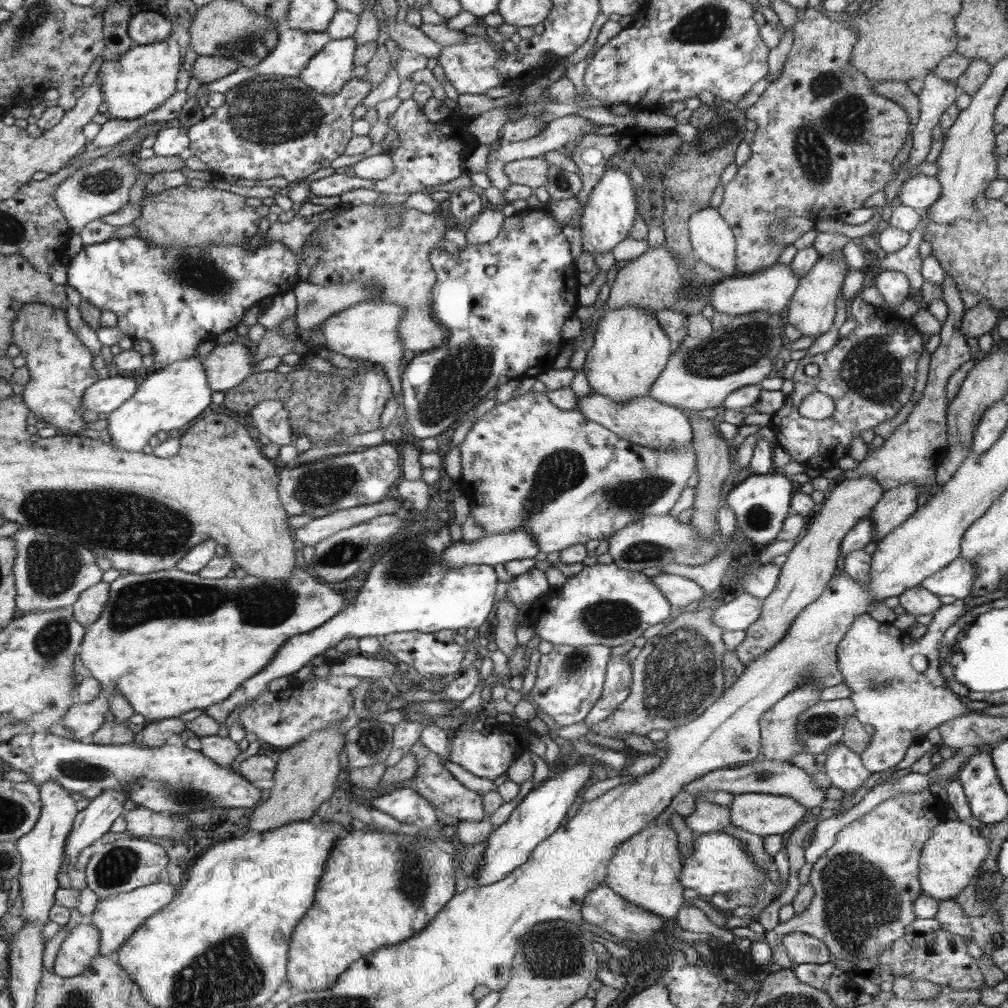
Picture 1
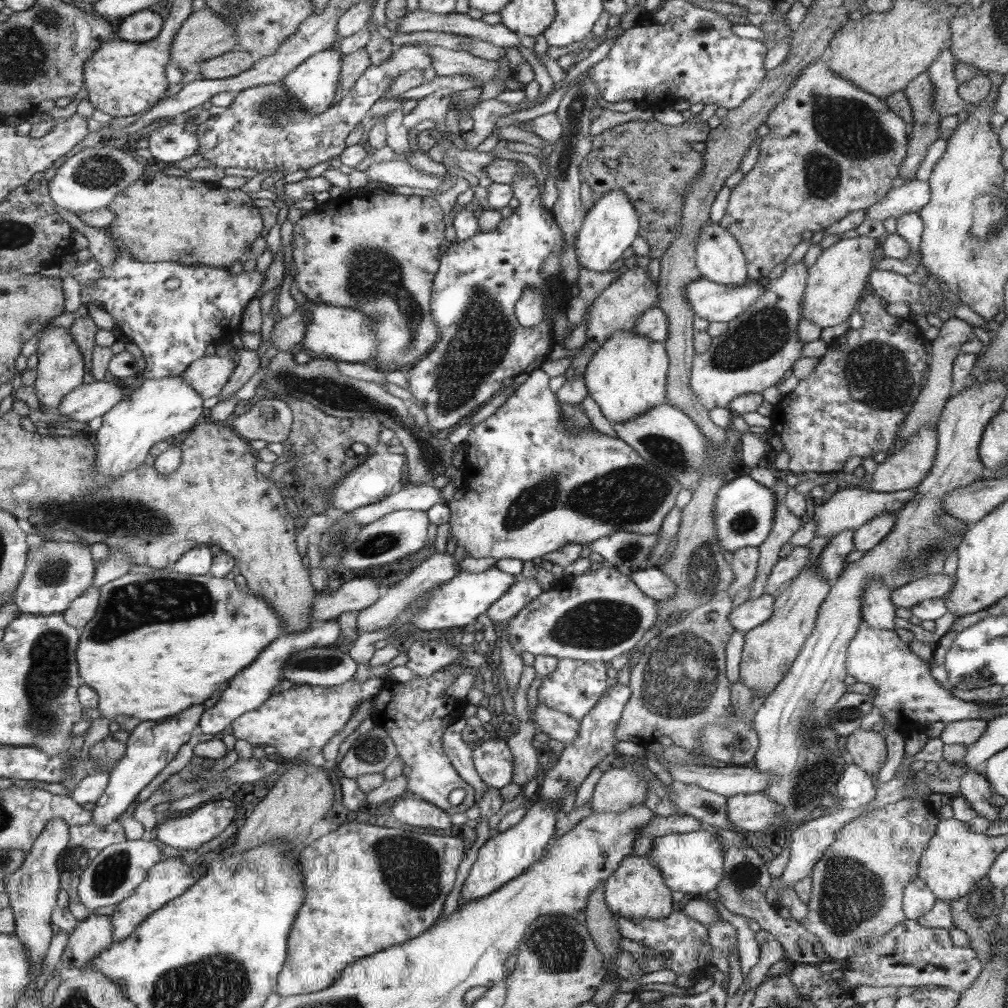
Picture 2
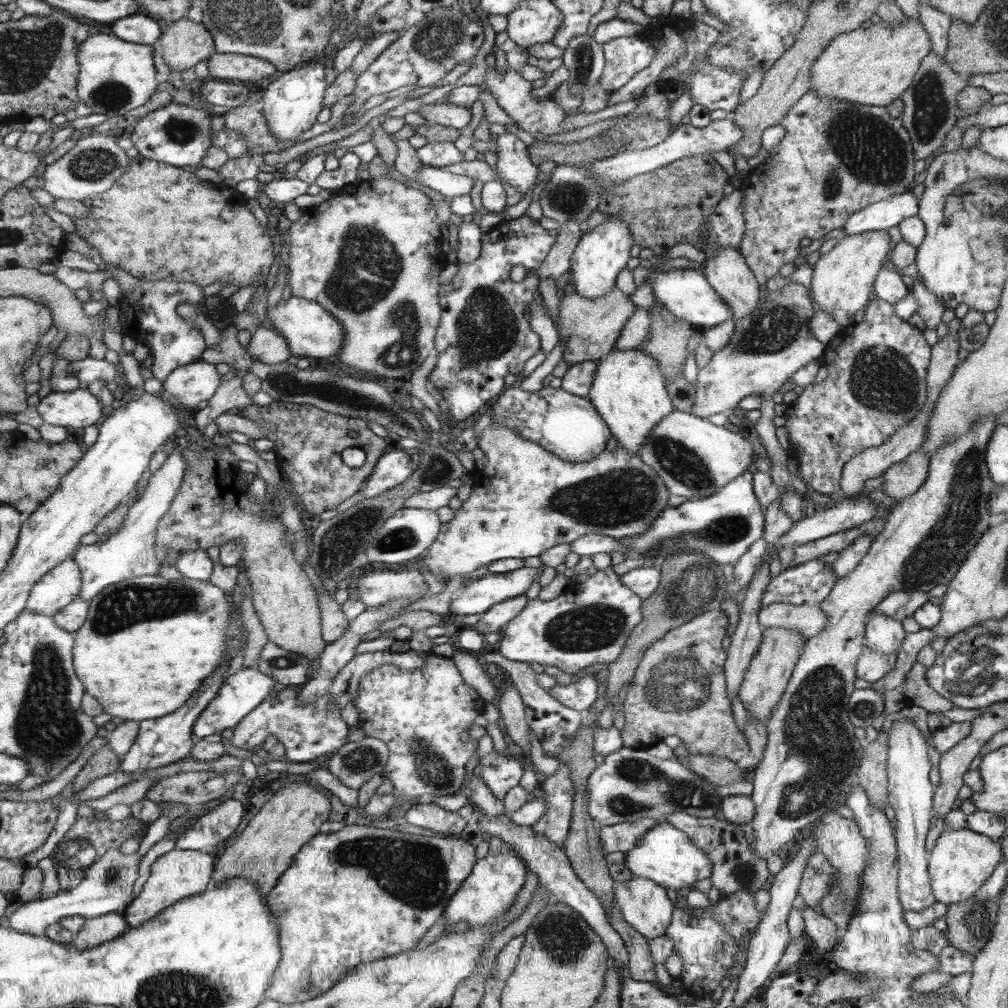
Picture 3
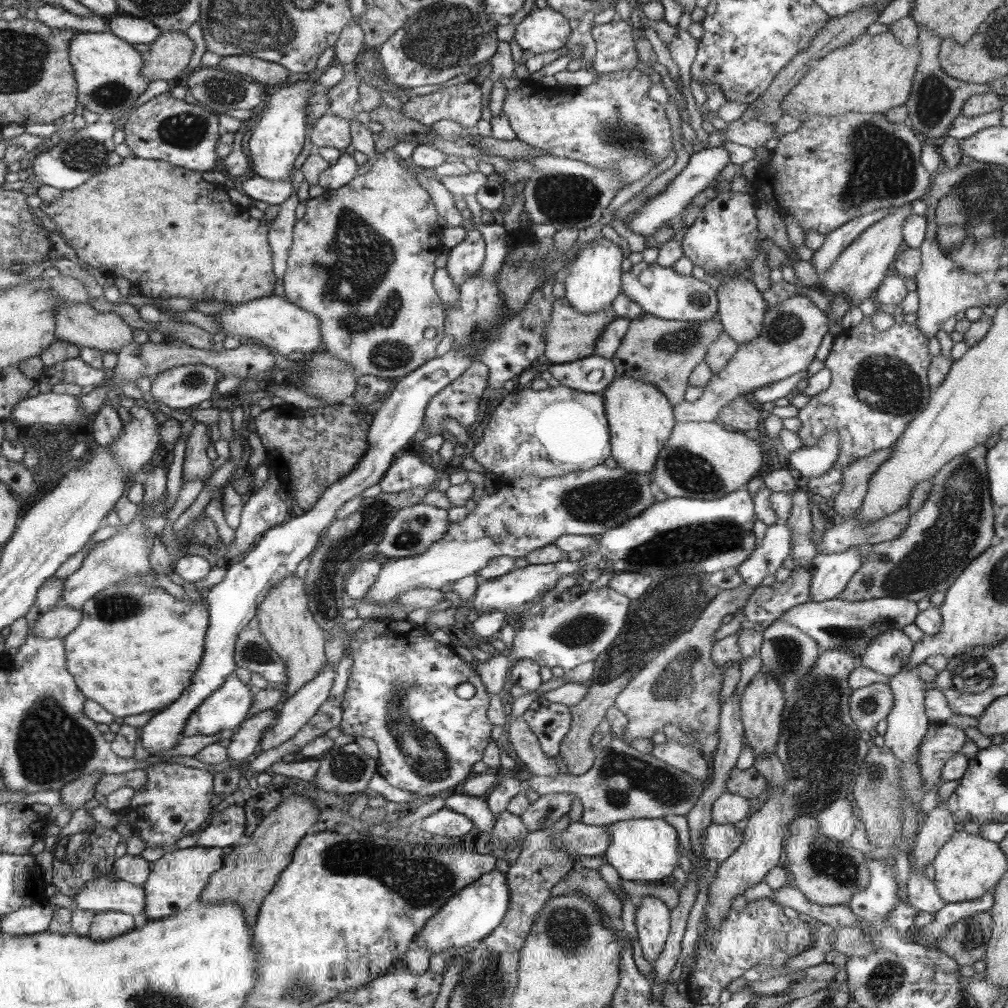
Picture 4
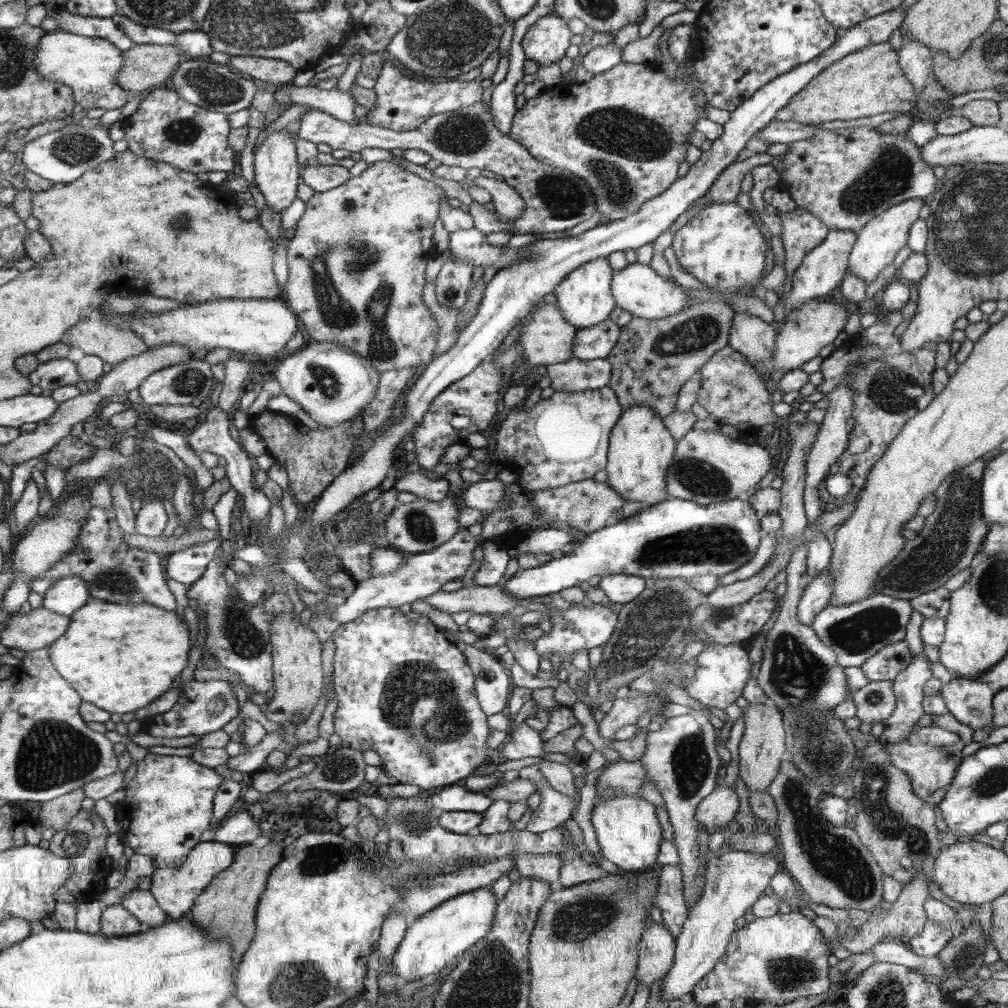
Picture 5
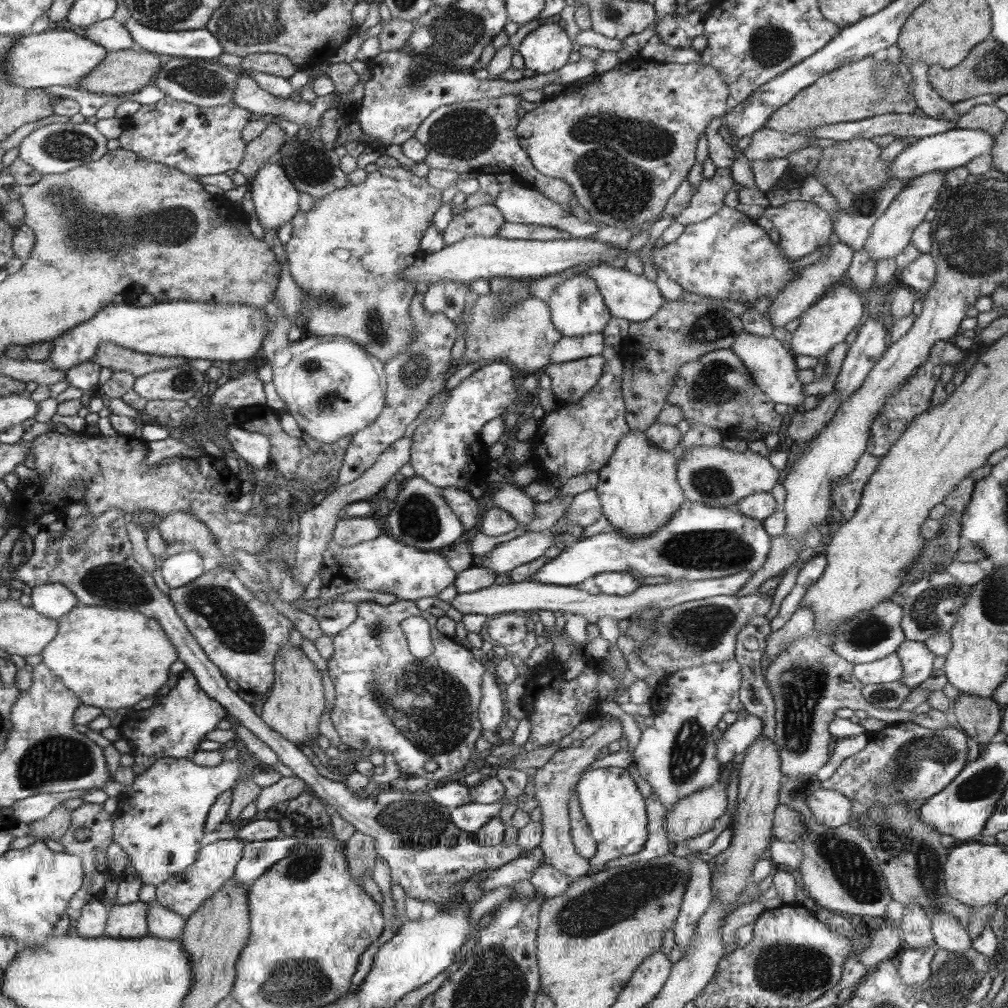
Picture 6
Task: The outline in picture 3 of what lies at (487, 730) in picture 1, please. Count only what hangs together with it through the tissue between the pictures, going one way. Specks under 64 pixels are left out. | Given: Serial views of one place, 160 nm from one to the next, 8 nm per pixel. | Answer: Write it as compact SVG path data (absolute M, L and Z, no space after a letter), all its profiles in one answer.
M496 751L486 754L480 759L480 772L486 787L500 800L519 786L524 767L509 753L500 755Z

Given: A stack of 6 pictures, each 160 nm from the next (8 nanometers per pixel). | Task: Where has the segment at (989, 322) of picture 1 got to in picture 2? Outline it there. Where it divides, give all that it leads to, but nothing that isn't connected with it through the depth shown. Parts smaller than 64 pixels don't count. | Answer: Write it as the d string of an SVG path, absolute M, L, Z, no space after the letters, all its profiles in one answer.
M950 317L944 321L940 327L938 336L929 345L928 376L926 376L926 386L921 388L916 403L912 405L911 411L906 415L904 425L900 427L897 436L904 443L909 438L927 426L927 424L937 424L940 413L945 407L945 402L959 392L953 387L953 364L955 355L961 353L961 346L966 342L976 341L972 330L972 324L965 320Z

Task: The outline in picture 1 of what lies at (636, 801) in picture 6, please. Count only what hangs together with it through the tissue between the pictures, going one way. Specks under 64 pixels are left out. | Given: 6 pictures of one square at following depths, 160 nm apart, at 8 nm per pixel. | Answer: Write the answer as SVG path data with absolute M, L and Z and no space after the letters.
M710 832L701 834L693 840L693 852L687 858L681 858L682 868L680 881L684 888L696 890L701 898L710 899L714 894L724 894L725 892L742 892L748 890L752 892L757 889L762 881L767 880L767 872L760 868L753 858L743 849L741 842L735 837L724 832Z

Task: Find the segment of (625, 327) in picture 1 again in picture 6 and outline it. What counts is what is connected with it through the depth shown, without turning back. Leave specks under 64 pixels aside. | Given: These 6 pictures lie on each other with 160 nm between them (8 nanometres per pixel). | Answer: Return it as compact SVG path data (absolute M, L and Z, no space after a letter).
M645 431L626 433L608 464L597 472L599 481L595 489L610 530L622 533L626 539L644 539L662 529L686 501L677 481L677 465L672 451L654 446Z

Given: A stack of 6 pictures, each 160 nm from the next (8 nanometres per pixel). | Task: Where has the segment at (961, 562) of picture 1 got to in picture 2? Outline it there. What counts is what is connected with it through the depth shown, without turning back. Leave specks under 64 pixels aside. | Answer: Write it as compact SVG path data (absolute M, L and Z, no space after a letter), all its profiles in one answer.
M941 574L930 575L924 579L914 579L910 584L892 588L890 600L894 606L912 608L923 600L946 597L956 582L956 576L948 577Z

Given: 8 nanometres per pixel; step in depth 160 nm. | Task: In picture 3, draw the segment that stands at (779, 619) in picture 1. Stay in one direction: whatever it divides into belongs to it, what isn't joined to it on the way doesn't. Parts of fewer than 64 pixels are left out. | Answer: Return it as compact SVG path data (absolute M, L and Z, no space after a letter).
M775 626L762 629L762 643L758 645L756 655L749 662L741 687L737 692L744 708L759 722L767 722L767 718L777 708L806 642L802 633L790 631L790 628Z

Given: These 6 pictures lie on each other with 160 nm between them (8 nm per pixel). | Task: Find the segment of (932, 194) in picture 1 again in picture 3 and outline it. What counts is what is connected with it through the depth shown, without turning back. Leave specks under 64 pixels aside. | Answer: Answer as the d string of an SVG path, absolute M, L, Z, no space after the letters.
M912 190L896 194L866 206L848 217L845 224L847 236L866 231L881 231L898 226L905 218L917 215L919 200Z

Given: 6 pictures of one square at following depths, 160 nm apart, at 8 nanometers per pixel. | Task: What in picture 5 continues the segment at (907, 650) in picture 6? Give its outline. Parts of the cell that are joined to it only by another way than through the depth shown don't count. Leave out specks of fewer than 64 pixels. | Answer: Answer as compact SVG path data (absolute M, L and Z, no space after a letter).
M916 654L910 664L892 681L896 695L896 710L885 720L886 725L878 740L881 743L895 743L909 737L920 716L924 715L924 685L932 677L929 660L923 654Z

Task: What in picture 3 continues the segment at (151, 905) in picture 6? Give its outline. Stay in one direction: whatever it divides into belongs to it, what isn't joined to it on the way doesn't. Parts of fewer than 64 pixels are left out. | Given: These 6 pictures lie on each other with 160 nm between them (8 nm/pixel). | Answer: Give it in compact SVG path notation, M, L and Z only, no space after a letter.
M120 848L105 852L96 859L87 869L86 876L77 887L67 891L60 890L56 896L46 899L33 899L24 903L7 918L7 926L22 934L42 936L51 924L67 916L85 916L88 918L101 917L110 913L123 913L133 901L132 887L138 878L138 864L140 855L137 852L130 855L120 853Z

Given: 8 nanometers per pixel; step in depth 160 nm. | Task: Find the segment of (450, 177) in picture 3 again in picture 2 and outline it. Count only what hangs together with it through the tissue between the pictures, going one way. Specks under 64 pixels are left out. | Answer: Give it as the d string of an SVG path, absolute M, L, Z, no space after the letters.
M401 157L391 162L374 164L364 173L368 179L384 182L392 188L410 186L410 188L436 190L445 180L445 176L430 176L426 172L416 170Z

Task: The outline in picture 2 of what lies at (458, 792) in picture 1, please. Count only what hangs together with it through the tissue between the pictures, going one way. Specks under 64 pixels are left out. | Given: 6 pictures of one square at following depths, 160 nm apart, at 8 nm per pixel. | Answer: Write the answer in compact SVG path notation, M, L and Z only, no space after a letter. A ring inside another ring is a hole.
M449 668L439 670L428 678L415 676L406 683L387 680L387 683L371 698L373 724L387 731L403 762L406 793L434 803L451 815L466 812L478 802L474 788L460 778L442 742L445 728L459 719L458 716L465 705L448 692L449 686L454 681L455 675L450 673ZM456 789L465 790L466 796L461 804L453 806L448 796Z

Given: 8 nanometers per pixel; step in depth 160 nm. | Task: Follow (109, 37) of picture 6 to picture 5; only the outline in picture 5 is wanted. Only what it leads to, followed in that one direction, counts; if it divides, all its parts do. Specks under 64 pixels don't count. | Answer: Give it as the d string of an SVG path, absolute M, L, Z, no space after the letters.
M66 9L56 11L52 18L58 23L58 31L69 31L71 34L109 40L122 52L130 50L134 44L126 34L116 26L111 18L82 17Z

